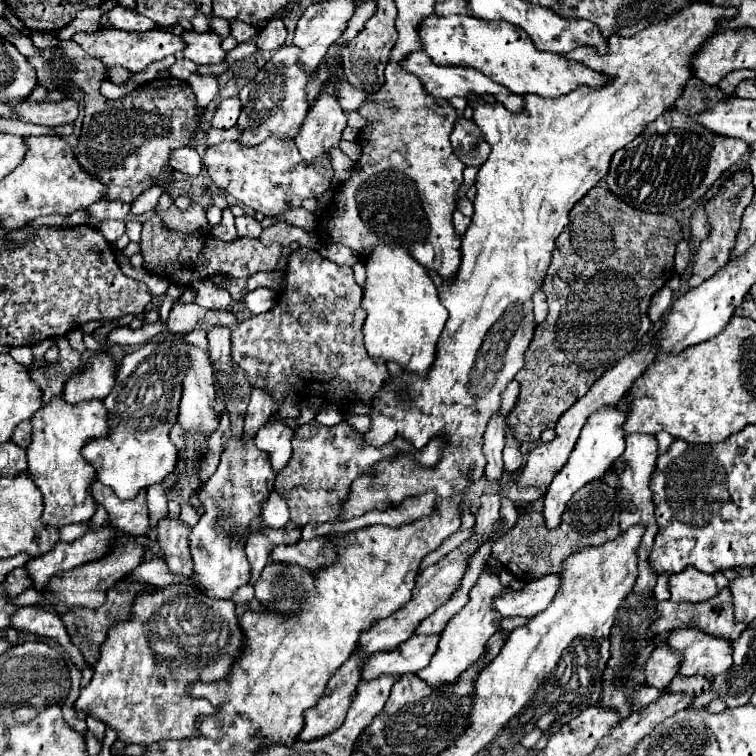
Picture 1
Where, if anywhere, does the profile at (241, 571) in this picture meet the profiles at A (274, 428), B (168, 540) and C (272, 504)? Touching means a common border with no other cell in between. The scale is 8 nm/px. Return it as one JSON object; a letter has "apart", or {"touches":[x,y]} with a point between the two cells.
{"A":{"touches":[265,454]},"B":{"touches":[190,553]},"C":{"touches":[264,502]}}

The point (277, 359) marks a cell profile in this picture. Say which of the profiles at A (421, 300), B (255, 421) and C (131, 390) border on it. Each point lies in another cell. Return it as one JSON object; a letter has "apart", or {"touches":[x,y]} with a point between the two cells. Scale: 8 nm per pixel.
{"A":{"touches":[363,331]},"B":{"touches":[269,394]},"C":{"touches":[174,333]}}

